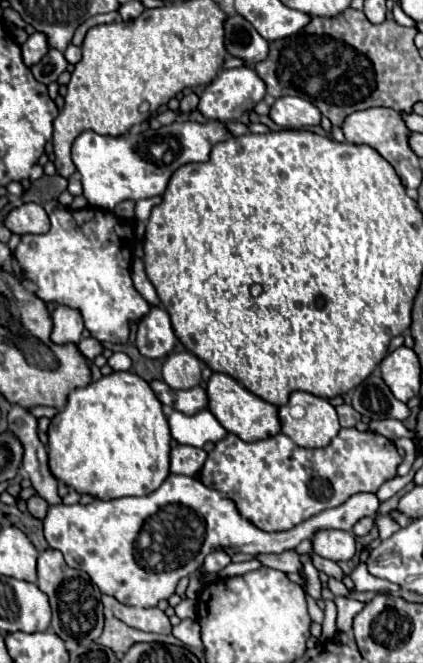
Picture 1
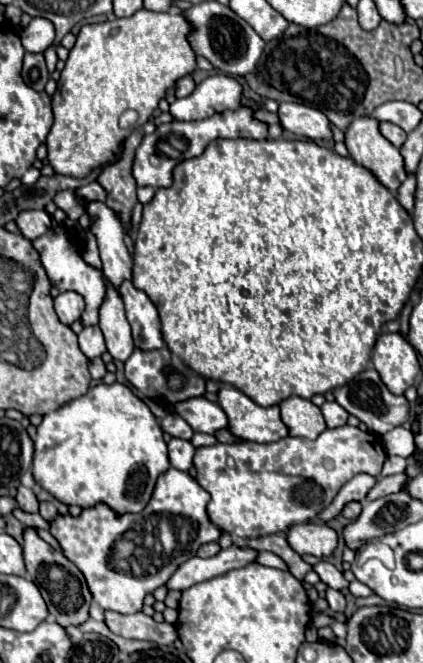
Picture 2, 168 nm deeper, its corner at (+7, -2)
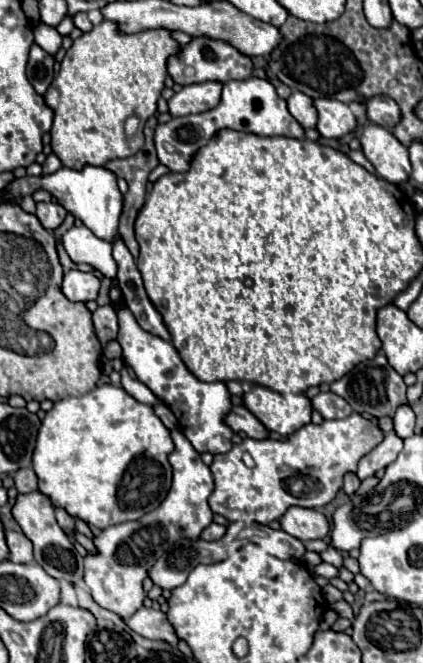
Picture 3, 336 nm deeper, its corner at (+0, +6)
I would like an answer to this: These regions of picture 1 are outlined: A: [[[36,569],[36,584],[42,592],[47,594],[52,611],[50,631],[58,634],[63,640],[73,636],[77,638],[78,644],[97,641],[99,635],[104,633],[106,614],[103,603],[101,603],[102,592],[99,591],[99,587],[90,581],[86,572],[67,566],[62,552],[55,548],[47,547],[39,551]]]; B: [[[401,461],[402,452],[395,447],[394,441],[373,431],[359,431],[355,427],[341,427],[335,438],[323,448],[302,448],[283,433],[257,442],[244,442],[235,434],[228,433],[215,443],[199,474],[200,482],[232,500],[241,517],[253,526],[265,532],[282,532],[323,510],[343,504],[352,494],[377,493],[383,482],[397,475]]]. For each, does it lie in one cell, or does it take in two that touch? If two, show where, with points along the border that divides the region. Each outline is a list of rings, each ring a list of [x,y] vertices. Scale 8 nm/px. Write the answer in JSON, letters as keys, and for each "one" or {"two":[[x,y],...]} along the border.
{"A":"one","B":"one"}

